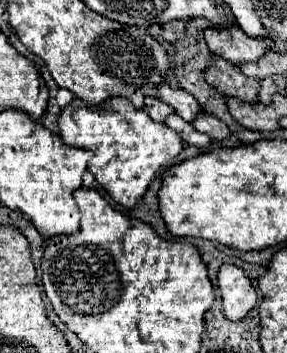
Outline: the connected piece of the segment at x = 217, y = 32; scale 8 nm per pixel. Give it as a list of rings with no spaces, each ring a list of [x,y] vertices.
[[[227,26],[227,28],[205,28],[205,42],[209,50],[231,64],[241,64],[249,60],[261,58],[267,50],[265,38],[251,38],[247,36],[239,26]]]

